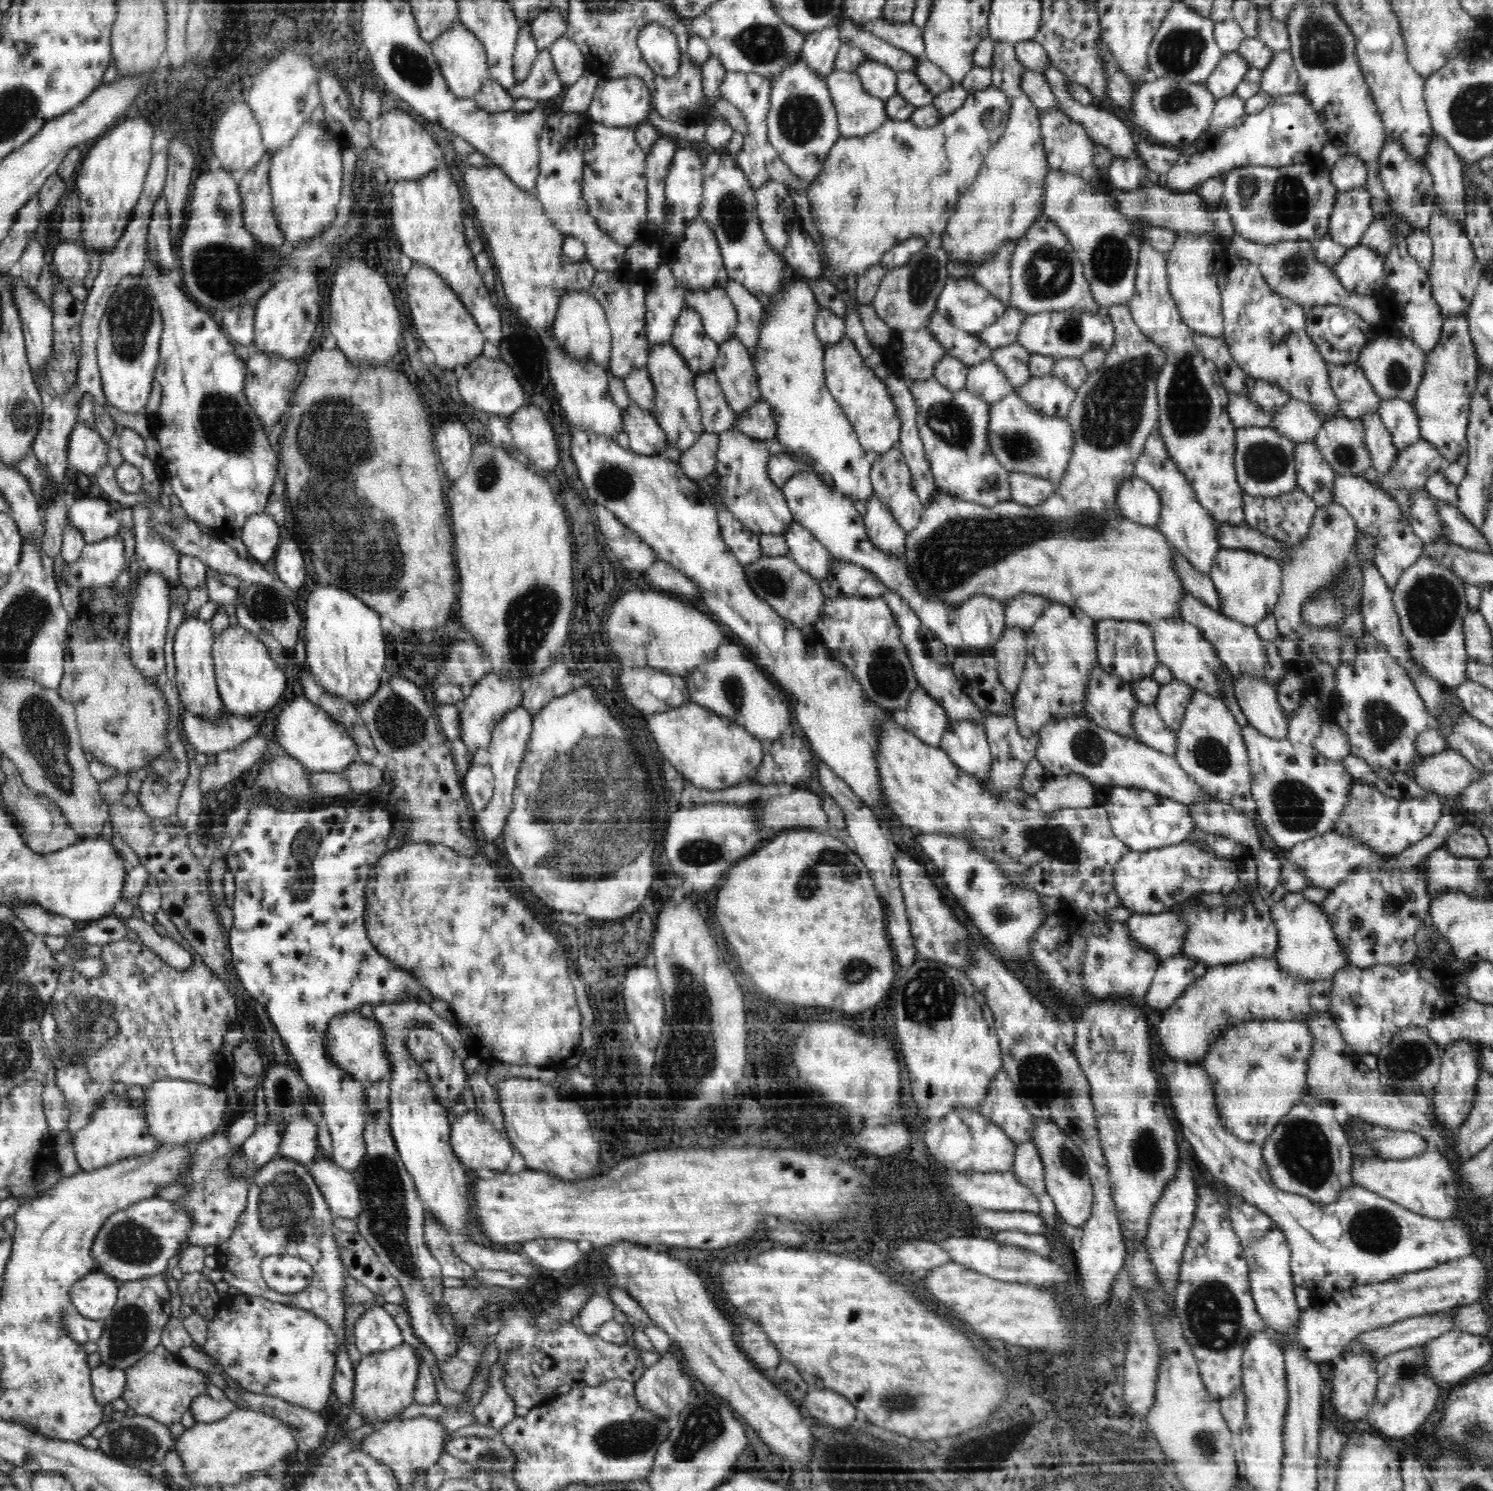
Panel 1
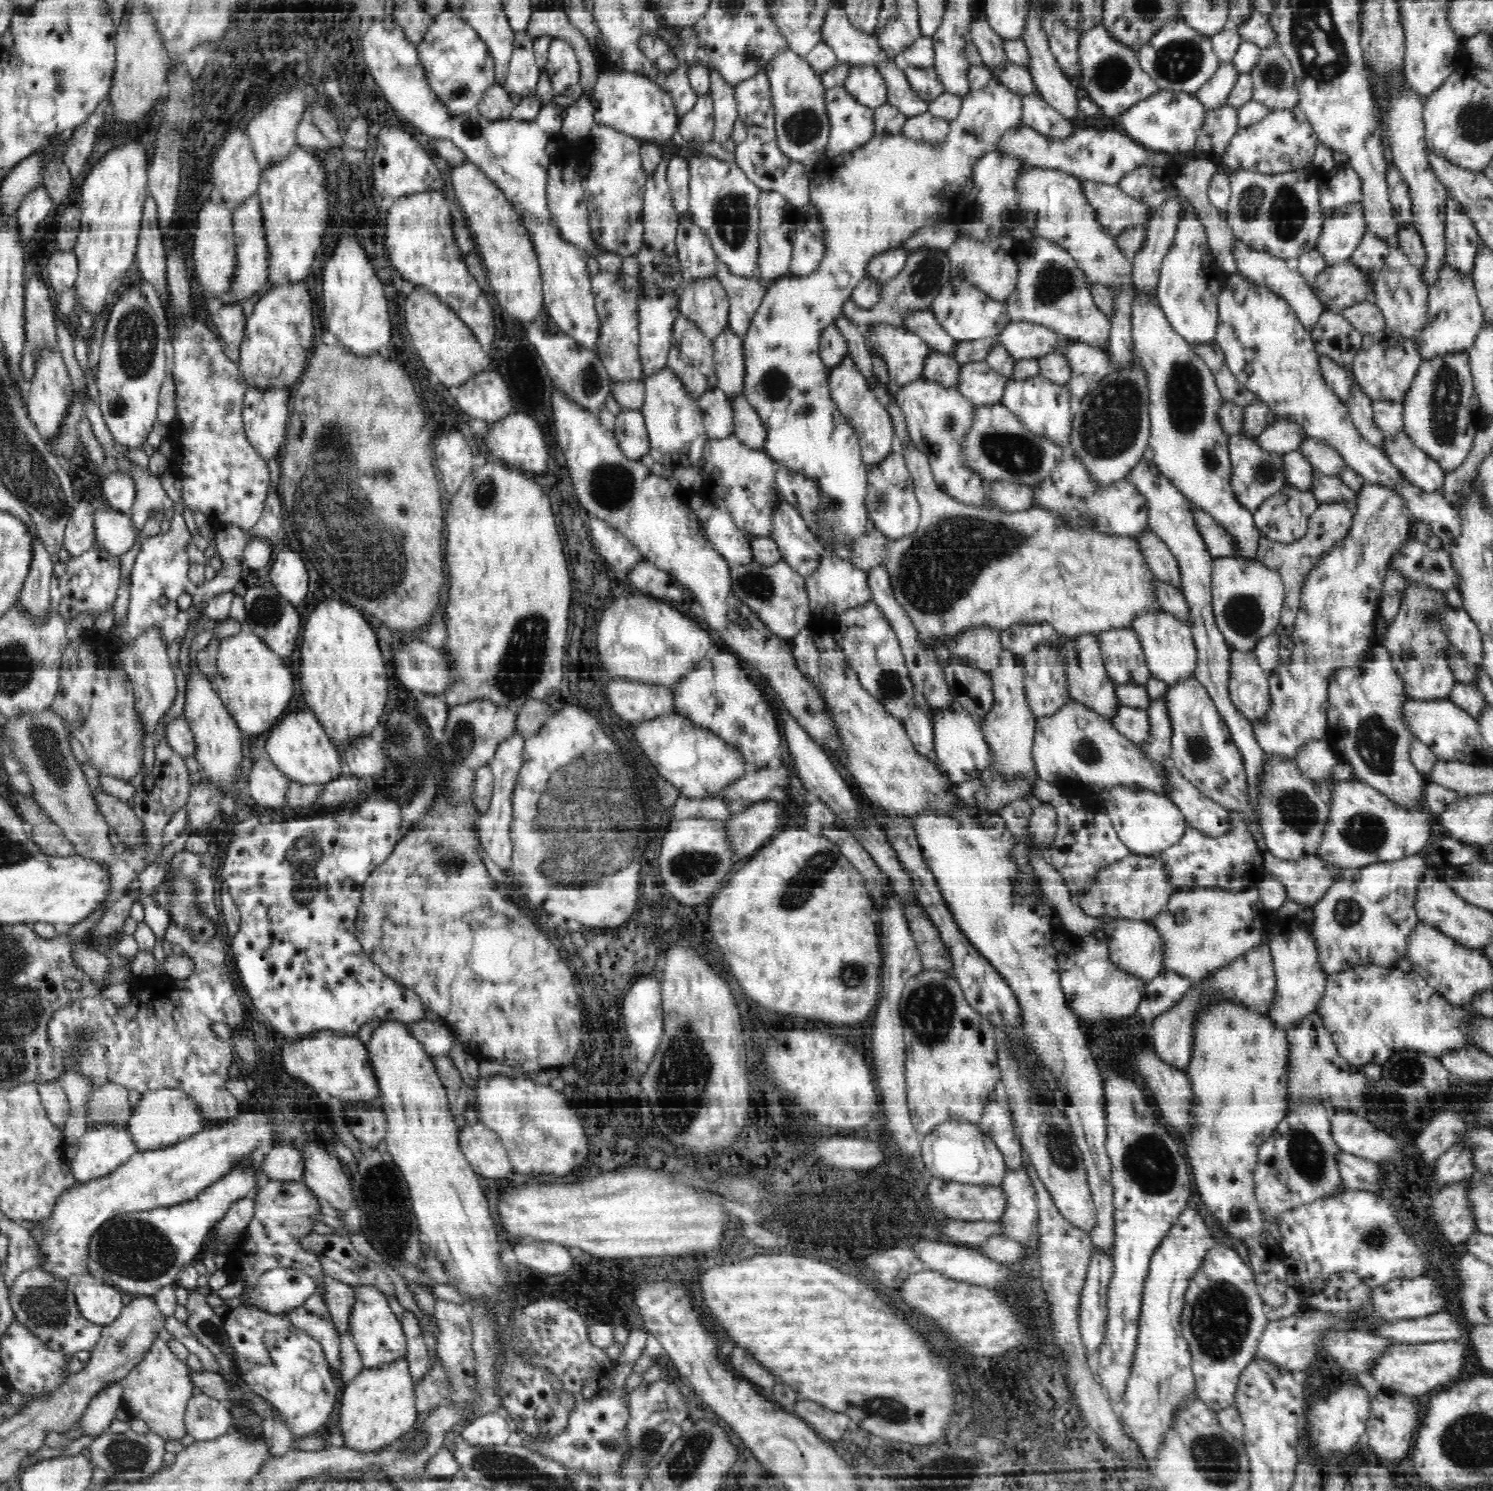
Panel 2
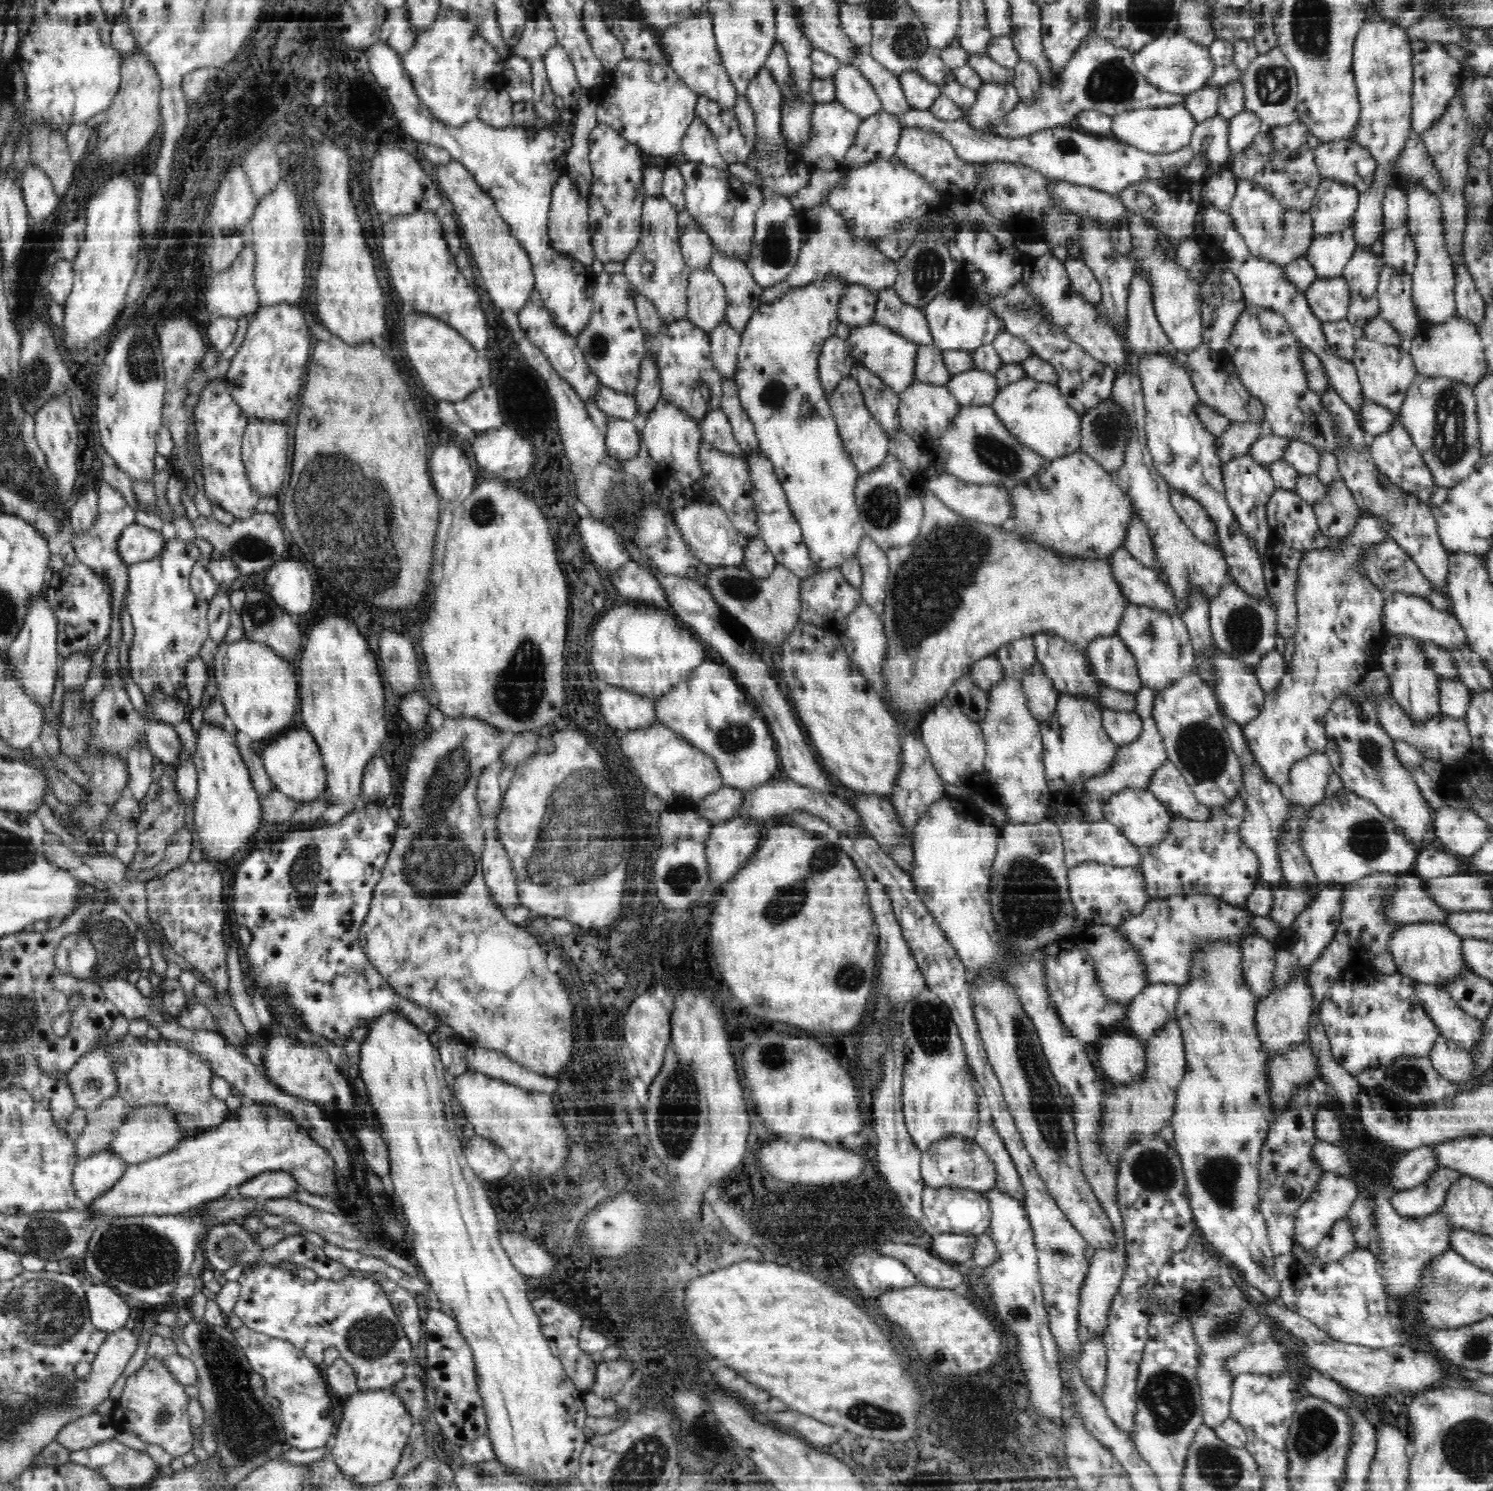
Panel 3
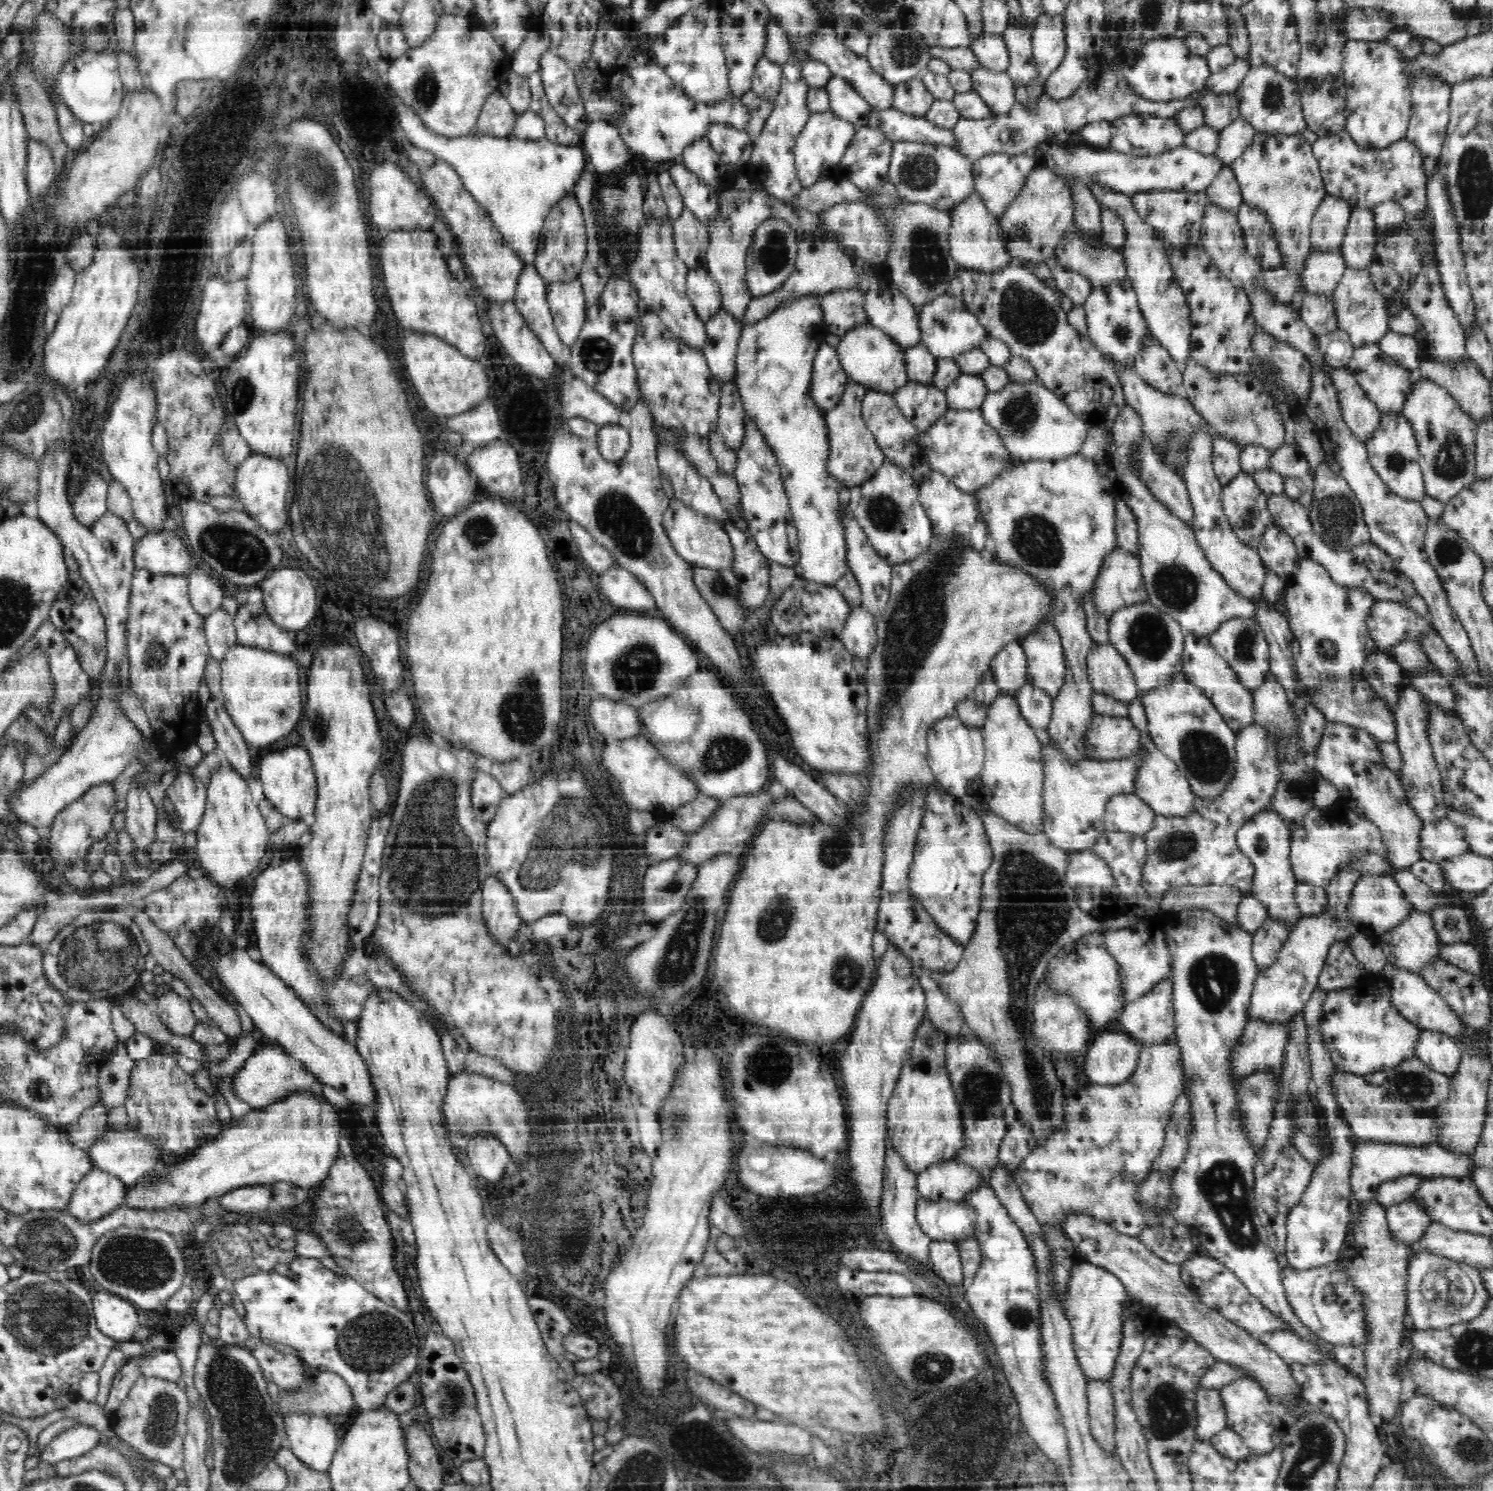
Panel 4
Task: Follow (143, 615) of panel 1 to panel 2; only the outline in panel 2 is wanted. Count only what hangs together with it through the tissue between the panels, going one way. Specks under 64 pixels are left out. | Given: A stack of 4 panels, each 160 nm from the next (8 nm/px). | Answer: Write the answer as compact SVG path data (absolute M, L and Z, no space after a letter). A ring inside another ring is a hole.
M154 627L153 630L148 630L138 635L136 639L132 639L128 647L121 646L118 656L133 687L136 713L140 715L140 721L144 725L145 738L154 732L160 719L172 706L178 691L175 672L172 670L168 657L168 648L166 648L158 627Z

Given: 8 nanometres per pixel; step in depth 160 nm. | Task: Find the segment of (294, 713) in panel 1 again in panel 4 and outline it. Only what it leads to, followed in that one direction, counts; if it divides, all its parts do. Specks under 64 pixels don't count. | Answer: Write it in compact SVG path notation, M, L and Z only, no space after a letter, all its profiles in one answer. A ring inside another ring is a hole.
M290 746L274 754L268 753L261 760L259 769L258 786L262 787L262 794L280 813L291 822L312 816L317 802L317 784L314 765L310 762L310 753L306 747Z

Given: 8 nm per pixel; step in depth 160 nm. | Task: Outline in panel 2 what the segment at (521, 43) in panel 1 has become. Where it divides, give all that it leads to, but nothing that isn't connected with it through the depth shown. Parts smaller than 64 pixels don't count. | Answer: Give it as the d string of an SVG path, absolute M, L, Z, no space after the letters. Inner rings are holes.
M526 31L515 34L510 70L502 86L509 93L533 96L539 80L539 67L535 60L533 40Z

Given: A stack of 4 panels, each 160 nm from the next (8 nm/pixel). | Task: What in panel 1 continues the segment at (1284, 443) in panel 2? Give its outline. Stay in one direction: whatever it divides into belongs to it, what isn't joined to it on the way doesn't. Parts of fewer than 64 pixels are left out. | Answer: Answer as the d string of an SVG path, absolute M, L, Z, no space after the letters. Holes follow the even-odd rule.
M1290 399L1275 415L1272 427L1280 435L1286 436L1290 442L1312 442L1322 428L1322 419L1314 414L1310 406L1298 399Z

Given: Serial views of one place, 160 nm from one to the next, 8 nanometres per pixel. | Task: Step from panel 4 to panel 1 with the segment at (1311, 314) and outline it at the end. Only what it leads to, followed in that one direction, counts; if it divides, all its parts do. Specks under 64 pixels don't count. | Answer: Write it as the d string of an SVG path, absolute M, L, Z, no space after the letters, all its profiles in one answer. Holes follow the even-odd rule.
M1358 243L1346 251L1340 262L1332 267L1332 271L1348 291L1370 297L1374 289L1385 287L1384 264L1386 255Z

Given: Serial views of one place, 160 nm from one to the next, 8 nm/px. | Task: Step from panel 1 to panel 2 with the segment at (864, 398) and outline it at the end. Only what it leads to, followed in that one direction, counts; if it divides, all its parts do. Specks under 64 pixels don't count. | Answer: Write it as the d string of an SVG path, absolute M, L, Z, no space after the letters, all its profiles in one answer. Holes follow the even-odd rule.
M849 354L829 372L829 393L843 418L850 423L854 435L858 437L858 446L862 450L862 462L867 466L873 466L894 452L895 430L890 413L882 399L875 394L874 390L870 389L866 377L860 373L858 365L854 363L854 359Z

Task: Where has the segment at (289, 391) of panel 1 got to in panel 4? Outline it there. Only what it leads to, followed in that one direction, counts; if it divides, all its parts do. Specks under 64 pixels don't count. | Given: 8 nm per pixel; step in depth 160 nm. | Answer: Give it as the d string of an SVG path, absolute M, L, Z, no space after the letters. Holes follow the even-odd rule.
M249 455L236 467L235 494L238 501L242 502L245 512L262 525L264 532L276 534L286 524L286 507L290 505L288 489L292 487L288 477L288 468L280 459L272 459L268 455Z

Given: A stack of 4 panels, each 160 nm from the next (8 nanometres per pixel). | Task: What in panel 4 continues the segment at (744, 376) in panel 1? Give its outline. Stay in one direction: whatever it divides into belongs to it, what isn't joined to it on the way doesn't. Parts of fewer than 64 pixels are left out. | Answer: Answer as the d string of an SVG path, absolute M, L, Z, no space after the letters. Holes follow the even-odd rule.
M721 309L705 325L708 342L703 353L712 377L719 383L734 382L735 360L743 324Z

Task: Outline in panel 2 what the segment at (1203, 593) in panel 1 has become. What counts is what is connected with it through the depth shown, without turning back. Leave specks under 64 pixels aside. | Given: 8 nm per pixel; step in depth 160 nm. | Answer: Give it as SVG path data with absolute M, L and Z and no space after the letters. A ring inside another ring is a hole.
M1146 526L1146 531L1135 537L1135 540L1139 543L1149 570L1152 570L1156 580L1168 582L1179 588L1182 576L1179 572L1178 562L1161 538Z

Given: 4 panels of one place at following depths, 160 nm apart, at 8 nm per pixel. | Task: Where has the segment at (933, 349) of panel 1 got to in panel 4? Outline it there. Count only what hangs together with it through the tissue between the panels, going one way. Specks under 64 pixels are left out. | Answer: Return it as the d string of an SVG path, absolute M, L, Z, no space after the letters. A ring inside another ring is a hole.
M866 322L855 326L841 338L836 353L842 369L848 375L848 380L863 384L866 390L894 394L909 382L903 350L904 348L893 342L885 332Z

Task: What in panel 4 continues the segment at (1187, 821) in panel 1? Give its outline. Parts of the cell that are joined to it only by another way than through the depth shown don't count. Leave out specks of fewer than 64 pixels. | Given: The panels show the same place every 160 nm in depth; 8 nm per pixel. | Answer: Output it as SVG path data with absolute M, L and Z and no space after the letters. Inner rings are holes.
M1134 792L1111 796L1103 815L1106 831L1122 831L1145 835L1154 828L1155 812L1150 805L1142 802Z

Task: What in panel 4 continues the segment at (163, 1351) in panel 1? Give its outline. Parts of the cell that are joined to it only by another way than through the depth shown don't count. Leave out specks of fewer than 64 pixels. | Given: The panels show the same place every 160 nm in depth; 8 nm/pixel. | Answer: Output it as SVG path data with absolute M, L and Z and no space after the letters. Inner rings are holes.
M142 1374L119 1408L110 1415L111 1428L121 1440L144 1456L172 1469L183 1468L184 1439L188 1434L190 1408L186 1390L180 1389L174 1381Z

